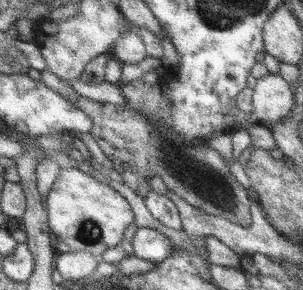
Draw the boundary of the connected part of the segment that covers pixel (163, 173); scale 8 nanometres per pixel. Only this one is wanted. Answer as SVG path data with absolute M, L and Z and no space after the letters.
M49 70L41 72L41 81L46 83L47 87L66 96L71 103L75 104L75 107L81 108L91 116L92 137L112 163L113 169L123 177L123 182L140 197L147 198L147 195L151 193L149 181L157 175L169 191L179 195L190 205L240 227L249 227L251 207L246 188L237 183L229 173L225 160L209 147L207 141L191 140L188 142L171 133L165 135L155 128L155 119L152 120L143 113L130 109L126 104L118 106L83 98L75 91L71 83L58 78Z

